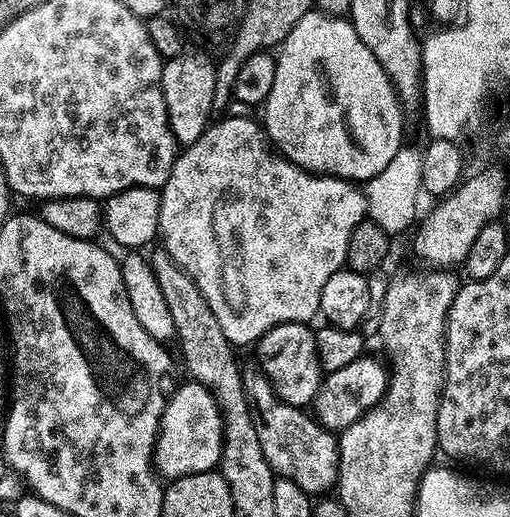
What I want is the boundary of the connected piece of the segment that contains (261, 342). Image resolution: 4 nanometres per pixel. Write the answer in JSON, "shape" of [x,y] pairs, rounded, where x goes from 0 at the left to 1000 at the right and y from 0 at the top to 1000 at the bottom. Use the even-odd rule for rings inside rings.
{"shape":[[[602,625],[541,627],[504,656],[498,679],[527,747],[541,756],[545,776],[596,789],[618,772],[620,756],[627,752],[631,714],[622,700],[620,646]]]}

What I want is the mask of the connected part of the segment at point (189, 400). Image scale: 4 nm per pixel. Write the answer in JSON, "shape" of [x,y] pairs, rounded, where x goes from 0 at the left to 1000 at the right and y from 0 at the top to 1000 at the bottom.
{"shape":[[[367,741],[355,747],[353,758],[349,750],[331,764],[329,781],[314,810],[312,834],[306,838],[302,905],[316,923],[343,925],[382,913],[412,913],[431,894],[431,863],[439,855],[439,838],[424,770],[398,743]]]}

